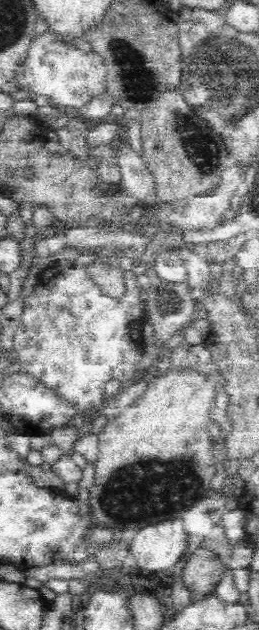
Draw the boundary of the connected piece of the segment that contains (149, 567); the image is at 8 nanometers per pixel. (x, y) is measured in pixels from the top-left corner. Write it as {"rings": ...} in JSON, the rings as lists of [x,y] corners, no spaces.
{"rings":[[[182,517],[170,520],[170,522],[158,522],[148,528],[142,528],[134,538],[131,538],[130,564],[136,564],[138,568],[146,572],[160,572],[170,570],[176,566],[189,548],[189,536],[184,530]]]}

